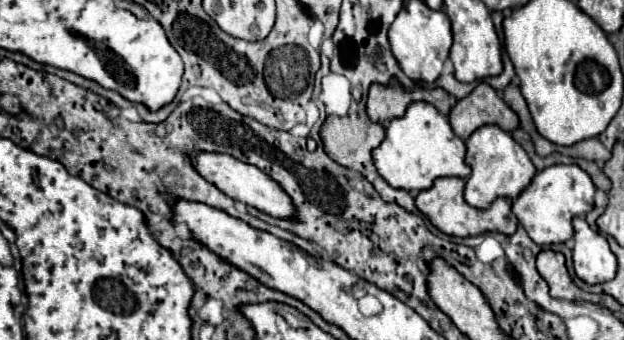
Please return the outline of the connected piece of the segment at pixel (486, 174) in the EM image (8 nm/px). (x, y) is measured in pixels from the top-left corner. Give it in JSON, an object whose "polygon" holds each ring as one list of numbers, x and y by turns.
{"polygon":[[481,126,467,140,467,166,471,168,471,176,465,182,465,200,477,210,487,210,495,198,515,200,535,176,535,166,529,160,527,152,511,138,509,132,499,126]]}

